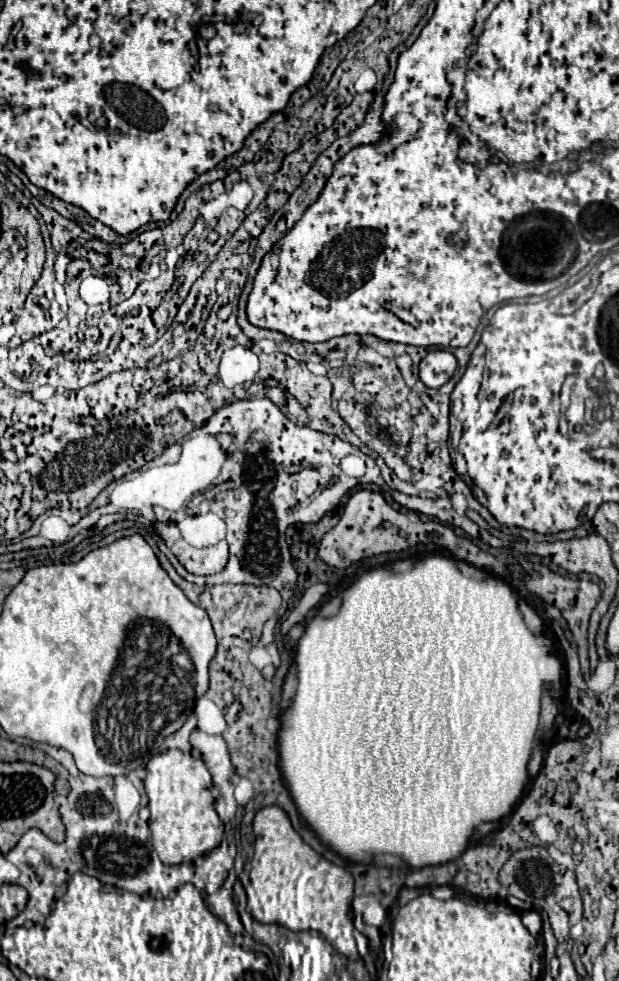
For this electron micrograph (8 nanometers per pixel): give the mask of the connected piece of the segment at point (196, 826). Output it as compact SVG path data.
M178 749L154 755L146 765L144 787L149 800L148 825L152 845L164 865L192 861L220 845L224 823L214 809L214 797L210 793L212 777L202 759L194 759Z

